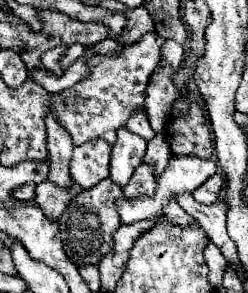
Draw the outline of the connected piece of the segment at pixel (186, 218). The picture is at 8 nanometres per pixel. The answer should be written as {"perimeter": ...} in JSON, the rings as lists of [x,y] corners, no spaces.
{"perimeter":[[[168,201],[168,205],[164,207],[164,217],[168,217],[174,225],[180,225],[180,227],[188,227],[188,225],[196,225],[198,223],[176,201]]]}

